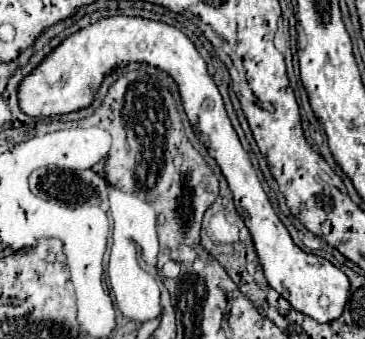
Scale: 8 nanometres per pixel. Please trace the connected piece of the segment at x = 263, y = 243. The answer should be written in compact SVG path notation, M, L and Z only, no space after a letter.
M109 16L101 18L95 24L67 36L59 46L55 46L43 62L27 74L19 88L17 100L19 108L29 116L55 116L69 114L81 108L87 108L93 102L93 96L107 72L115 66L129 62L147 62L151 66L167 72L179 86L183 108L189 116L189 122L201 142L211 150L211 156L219 164L229 190L233 194L239 216L243 216L245 226L251 232L259 262L263 266L265 278L273 290L277 290L295 310L305 316L315 318L317 322L333 322L343 314L349 278L333 266L329 260L309 254L295 246L287 228L275 214L267 192L263 190L257 172L249 162L249 154L243 150L231 120L225 112L221 94L207 72L207 64L197 52L195 44L175 26L169 26L159 20L147 20L141 16Z

